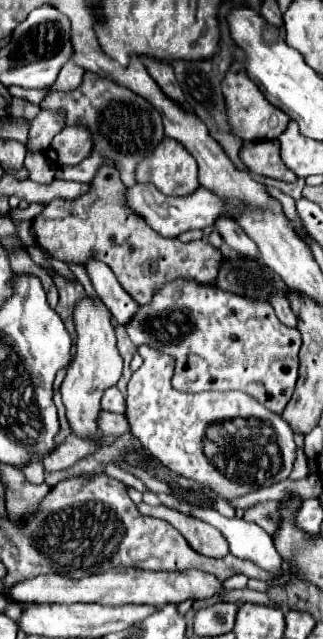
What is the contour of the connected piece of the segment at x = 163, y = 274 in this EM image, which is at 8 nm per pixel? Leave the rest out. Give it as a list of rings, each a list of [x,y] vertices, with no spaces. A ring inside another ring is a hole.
[[[102,166],[86,194],[74,200],[56,198],[32,220],[38,244],[44,246],[56,260],[72,260],[76,264],[82,264],[82,260],[88,260],[90,256],[102,260],[110,266],[120,286],[138,304],[150,302],[150,296],[162,284],[180,276],[194,278],[202,284],[214,284],[224,262],[222,252],[204,240],[184,244],[178,238],[160,236],[126,204],[126,190],[128,188],[122,184],[120,172],[116,168]]]

